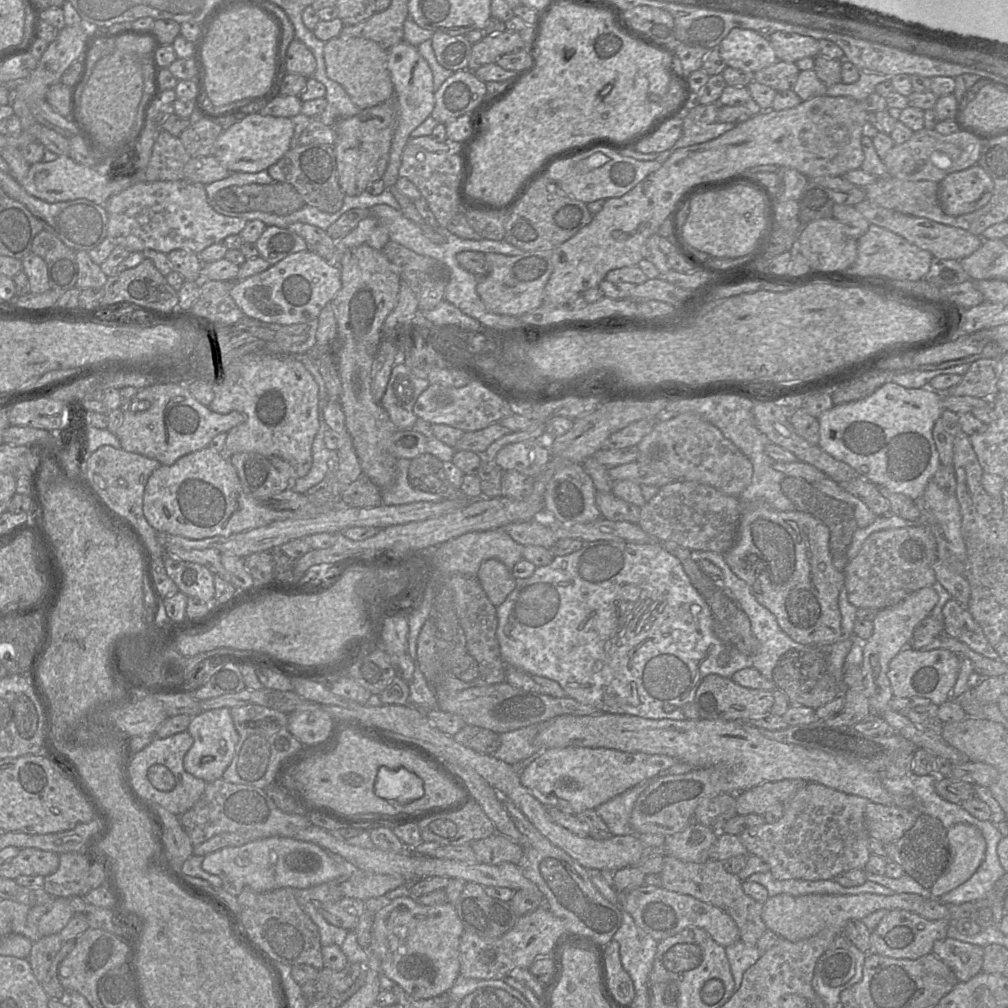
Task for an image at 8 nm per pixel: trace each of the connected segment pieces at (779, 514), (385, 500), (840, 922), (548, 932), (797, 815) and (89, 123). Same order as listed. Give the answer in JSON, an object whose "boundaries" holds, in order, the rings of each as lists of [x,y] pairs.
{"boundaries":[[[[763,501],[751,503],[741,502],[741,517],[738,535],[733,547],[724,554],[724,559],[731,571],[740,579],[744,580],[750,587],[756,600],[767,608],[775,617],[784,633],[792,640],[805,646],[826,646],[837,643],[843,636],[841,626],[841,612],[839,610],[839,593],[845,582],[844,572],[838,571],[833,566],[833,555],[829,548],[830,531],[826,525],[809,513],[801,511],[777,511]]],[[[407,458],[397,460],[394,483],[388,489],[380,489],[382,503],[385,505],[399,505],[419,501],[437,502],[444,500],[438,494],[424,492],[410,485],[408,480],[410,460]]],[[[874,893],[844,895],[808,894],[796,897],[789,894],[778,894],[768,897],[764,903],[762,920],[767,929],[775,932],[780,938],[797,942],[815,936],[823,929],[830,929],[836,935],[843,934],[843,929],[849,920],[861,920],[879,909],[888,911],[902,909],[916,912],[924,902],[925,898],[914,893],[894,893],[892,895]]],[[[546,906],[518,918],[515,925],[499,938],[482,938],[464,931],[460,938],[460,975],[478,980],[503,979],[515,968],[529,968],[539,957],[546,957],[552,945],[565,932],[563,922]]],[[[808,783],[783,803],[784,814],[778,822],[751,827],[739,837],[748,854],[761,857],[769,864],[769,872],[777,880],[833,880],[840,873],[863,870],[871,855],[868,845],[870,836],[864,825],[864,813],[869,801],[818,783]]],[[[125,35],[115,41],[115,50],[100,59],[82,90],[78,113],[81,122],[105,148],[115,148],[131,139],[142,123],[141,98],[144,81],[142,61],[151,62],[156,41]]]]}

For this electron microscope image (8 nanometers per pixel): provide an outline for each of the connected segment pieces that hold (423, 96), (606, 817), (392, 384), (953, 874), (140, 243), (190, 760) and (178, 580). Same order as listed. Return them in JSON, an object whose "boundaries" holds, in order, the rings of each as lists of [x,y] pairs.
{"boundaries":[[[[401,41],[387,52],[388,69],[394,87],[394,95],[398,102],[398,123],[391,143],[387,168],[382,177],[385,188],[396,185],[399,178],[402,153],[410,138],[410,134],[431,115],[435,106],[433,73],[417,47]]],[[[648,779],[595,808],[597,814],[607,824],[612,836],[634,833],[630,823],[634,805],[638,797],[652,782]]],[[[400,360],[392,368],[380,404],[387,411],[398,431],[413,429],[419,418],[413,411],[414,403],[429,385],[428,379],[415,376]]],[[[957,823],[948,829],[949,864],[930,888],[934,898],[966,882],[985,859],[986,841],[980,829],[967,823]]],[[[187,180],[138,182],[110,197],[104,207],[108,216],[107,238],[131,253],[155,250],[168,254],[182,249],[199,254],[230,235],[239,235],[248,222],[217,213],[209,204],[205,185]]],[[[219,708],[201,711],[198,715],[192,717],[187,729],[194,743],[184,757],[184,768],[189,774],[207,783],[222,778],[233,759],[239,741],[239,735],[234,727],[230,709]]],[[[171,555],[164,557],[164,566],[179,591],[205,602],[213,601],[214,575],[207,567],[194,562],[186,562]]]]}

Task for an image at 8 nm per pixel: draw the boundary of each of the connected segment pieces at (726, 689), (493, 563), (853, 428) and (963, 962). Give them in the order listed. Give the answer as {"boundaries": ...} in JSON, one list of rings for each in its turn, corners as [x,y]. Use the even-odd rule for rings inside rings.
{"boundaries":[[[[716,674],[706,676],[698,687],[694,704],[702,720],[747,721],[769,714],[774,705],[772,691],[749,689]]],[[[487,559],[480,565],[477,578],[490,602],[501,605],[516,586],[516,578],[499,560]]],[[[887,382],[865,398],[837,405],[823,412],[818,418],[819,446],[877,487],[885,487],[891,492],[902,493],[915,500],[923,493],[941,465],[932,430],[943,409],[942,396],[937,392],[923,388],[905,388],[894,382]]],[[[946,937],[934,942],[932,953],[952,969],[960,982],[982,971],[984,949],[976,944]]]]}

